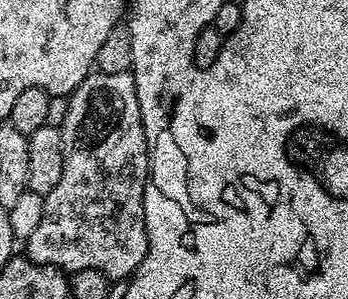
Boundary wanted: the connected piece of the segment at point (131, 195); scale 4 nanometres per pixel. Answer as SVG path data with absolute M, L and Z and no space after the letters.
M93 70L75 87L71 95L67 96L68 108L65 119L60 124L62 133L62 149L64 150L64 168L62 169L62 181L50 189L50 193L44 196L44 212L38 229L30 233L26 240L27 258L34 260L38 265L50 265L58 267L65 273L81 271L82 269L98 269L109 279L128 279L138 269L138 265L146 257L148 248L148 234L146 233L146 221L144 220L144 189L148 186L148 132L144 129L142 113L138 105L138 93L136 92L136 77L131 70L122 73L106 73Z

